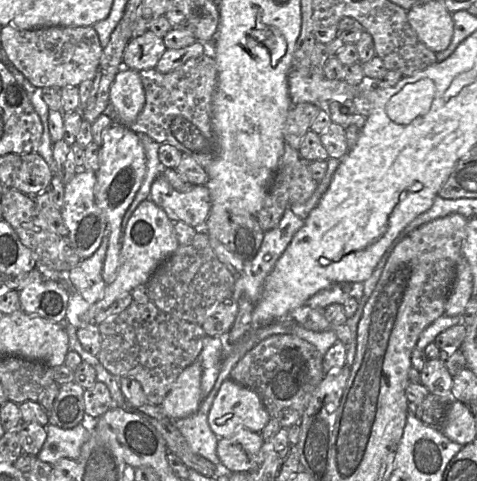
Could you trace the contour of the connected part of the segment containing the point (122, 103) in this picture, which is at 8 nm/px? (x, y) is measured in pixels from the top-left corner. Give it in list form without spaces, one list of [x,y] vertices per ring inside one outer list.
[[[122,68],[110,88],[110,102],[114,107],[117,120],[122,124],[132,124],[145,105],[145,90],[140,72]]]

